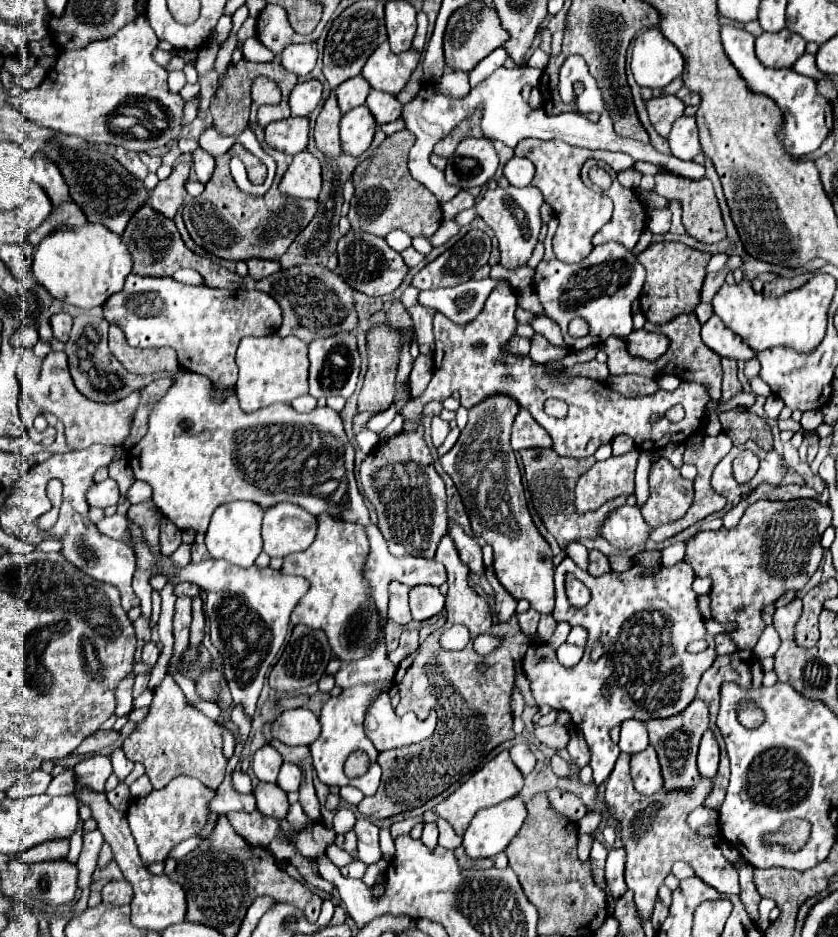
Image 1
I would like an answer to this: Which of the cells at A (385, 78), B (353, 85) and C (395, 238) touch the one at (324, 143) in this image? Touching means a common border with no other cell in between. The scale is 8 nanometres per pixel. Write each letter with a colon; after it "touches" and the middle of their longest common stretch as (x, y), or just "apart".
A: apart
B: touches (337, 102)
C: apart

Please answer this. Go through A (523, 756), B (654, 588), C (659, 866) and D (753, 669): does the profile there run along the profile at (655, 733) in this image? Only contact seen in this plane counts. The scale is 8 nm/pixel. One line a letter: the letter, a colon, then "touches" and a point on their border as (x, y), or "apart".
A: apart
B: touches (673, 714)
C: touches (683, 788)
D: touches (702, 700)

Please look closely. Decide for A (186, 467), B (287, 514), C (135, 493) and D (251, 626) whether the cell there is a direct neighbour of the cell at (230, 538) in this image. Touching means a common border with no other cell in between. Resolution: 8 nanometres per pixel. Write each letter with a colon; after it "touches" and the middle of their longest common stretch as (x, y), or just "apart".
A: touches (231, 502)
B: touches (261, 531)
C: apart
D: touches (231, 563)

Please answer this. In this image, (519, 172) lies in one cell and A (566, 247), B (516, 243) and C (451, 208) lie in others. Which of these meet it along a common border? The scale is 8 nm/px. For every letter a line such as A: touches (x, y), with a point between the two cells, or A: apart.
A: touches (532, 164)
B: touches (521, 186)
C: apart

